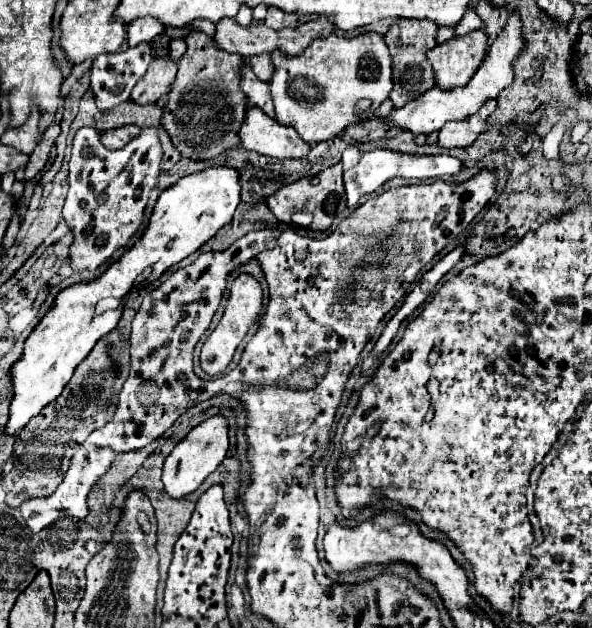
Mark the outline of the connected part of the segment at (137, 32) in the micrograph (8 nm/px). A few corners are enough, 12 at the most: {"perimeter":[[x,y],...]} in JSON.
{"perimeter":[[155,17],[127,25],[129,47],[151,41],[163,29]]}

